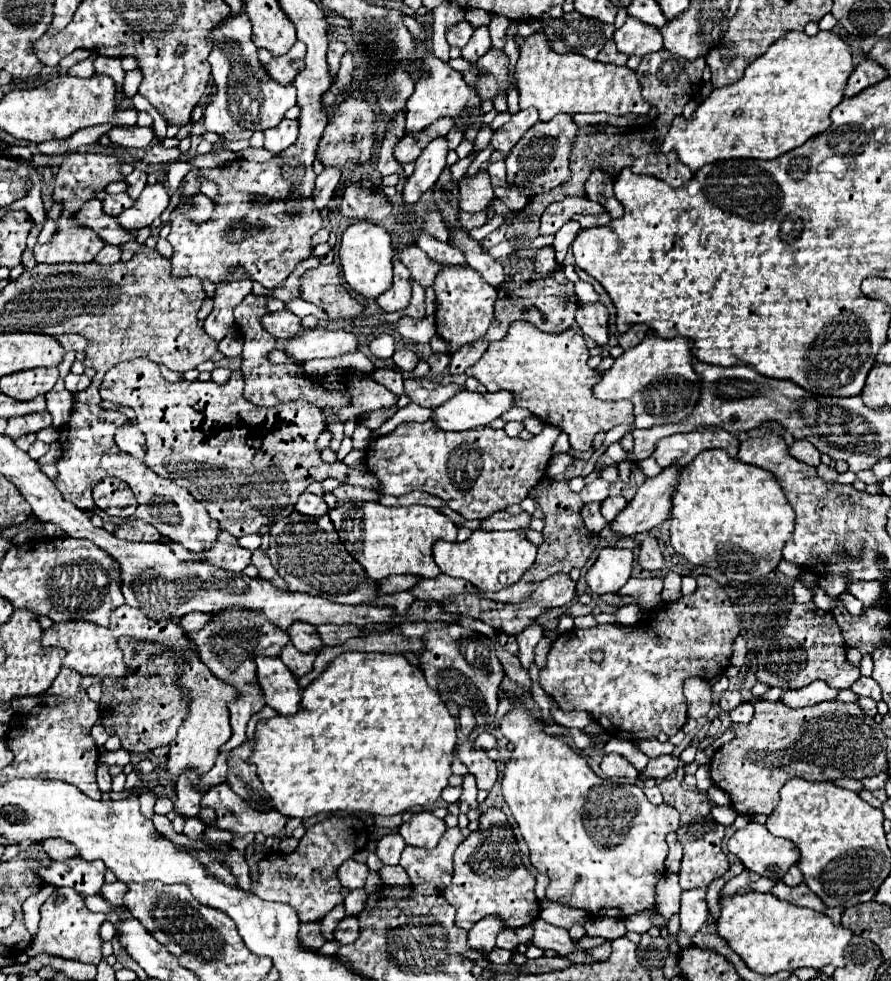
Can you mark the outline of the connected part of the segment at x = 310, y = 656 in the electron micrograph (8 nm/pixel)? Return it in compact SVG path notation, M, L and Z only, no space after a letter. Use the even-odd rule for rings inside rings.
M287 642L287 646L281 650L281 654L279 654L279 658L283 660L283 664L291 670L291 674L293 676L297 676L297 678L301 678L301 676L305 676L307 672L311 672L311 668L313 668L313 662L315 662L315 656L317 656L317 652L301 652L301 650L297 650L291 642Z

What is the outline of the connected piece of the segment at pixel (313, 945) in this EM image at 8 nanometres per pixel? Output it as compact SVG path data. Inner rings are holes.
M307 922L299 928L299 942L307 950L319 950L325 944L325 938L319 932L319 922Z

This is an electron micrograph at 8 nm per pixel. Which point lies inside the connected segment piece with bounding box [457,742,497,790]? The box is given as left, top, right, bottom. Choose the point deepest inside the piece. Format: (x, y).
(478, 763)

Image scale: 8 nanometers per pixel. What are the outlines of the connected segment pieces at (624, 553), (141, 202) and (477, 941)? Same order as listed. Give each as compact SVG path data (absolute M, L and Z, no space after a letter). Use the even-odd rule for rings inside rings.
M603 548L597 562L587 572L587 584L593 594L617 592L631 578L633 552L623 548Z
M157 182L153 186L145 186L141 196L135 200L135 206L127 208L117 216L117 222L125 230L141 230L151 226L169 206L169 194L165 184Z
M489 916L489 918L483 918L479 920L471 930L469 930L469 936L467 936L467 942L469 942L469 948L471 950L477 950L477 952L491 952L495 948L495 938L497 934L501 932L503 924L497 916Z

